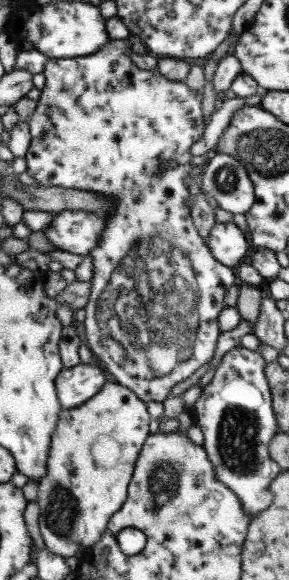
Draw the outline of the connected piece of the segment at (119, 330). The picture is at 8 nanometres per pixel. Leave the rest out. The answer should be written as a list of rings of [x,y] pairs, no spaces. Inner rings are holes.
[[[133,38],[114,39],[110,41],[110,45],[104,45],[104,49],[98,53],[92,53],[92,55],[50,58],[48,60],[44,71],[46,78],[45,88],[41,91],[32,119],[28,122],[31,144],[25,157],[26,171],[28,175],[36,179],[42,186],[56,186],[68,189],[81,189],[85,192],[101,193],[115,201],[113,208],[104,213],[105,217],[108,217],[107,228],[98,247],[93,249],[90,255],[95,269],[95,276],[91,279],[91,300],[84,308],[86,311],[84,329],[87,347],[100,359],[107,371],[113,375],[115,381],[120,383],[120,385],[124,385],[130,391],[134,391],[142,401],[160,401],[163,403],[163,401],[166,401],[170,397],[172,389],[178,383],[190,379],[202,365],[206,365],[216,355],[216,345],[218,345],[220,332],[222,332],[219,326],[219,317],[220,313],[226,307],[224,297],[226,297],[228,289],[232,285],[240,285],[240,281],[237,269],[224,265],[222,261],[218,261],[215,258],[215,254],[212,253],[210,246],[202,239],[202,236],[198,233],[198,229],[196,229],[191,207],[186,202],[188,200],[193,201],[195,194],[195,191],[188,189],[186,186],[186,176],[194,169],[194,165],[190,162],[192,161],[190,147],[196,141],[200,141],[200,137],[204,133],[205,124],[204,120],[202,120],[202,99],[204,99],[204,93],[202,90],[192,91],[186,85],[186,81],[176,82],[166,78],[158,67],[150,71],[140,69],[130,59],[132,44]],[[170,160],[175,161],[178,165],[174,168],[168,168],[168,170],[161,173],[156,172],[158,165],[162,161]]]

